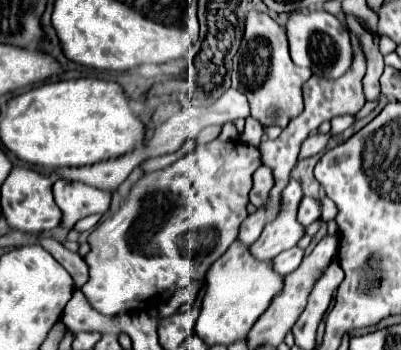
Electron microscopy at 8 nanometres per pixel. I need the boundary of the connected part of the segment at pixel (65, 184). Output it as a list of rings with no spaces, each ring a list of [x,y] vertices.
[[[57,180],[53,184],[55,202],[63,212],[61,228],[71,230],[73,224],[89,214],[103,214],[109,208],[111,192],[99,190],[79,181]]]

